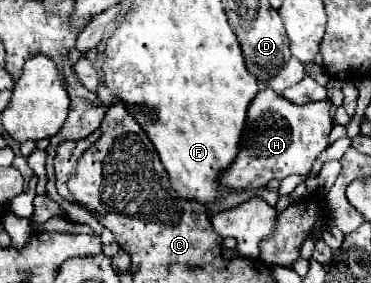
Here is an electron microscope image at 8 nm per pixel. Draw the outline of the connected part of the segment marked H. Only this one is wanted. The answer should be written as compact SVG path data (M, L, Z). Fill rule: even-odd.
M265 87L251 101L247 111L245 131L241 135L241 147L237 161L221 171L219 185L231 191L247 191L265 187L271 179L285 179L287 175L309 175L317 155L329 145L331 101L313 101L309 105L293 105L285 97L277 95L271 87Z

